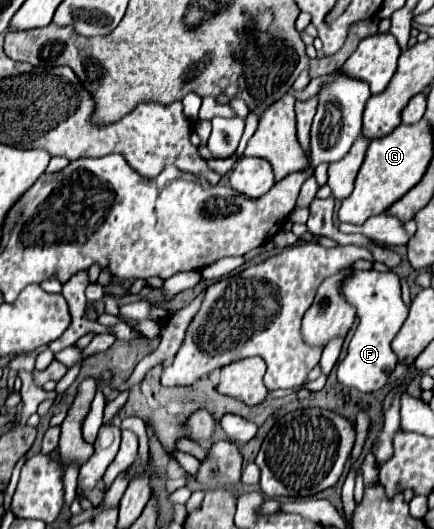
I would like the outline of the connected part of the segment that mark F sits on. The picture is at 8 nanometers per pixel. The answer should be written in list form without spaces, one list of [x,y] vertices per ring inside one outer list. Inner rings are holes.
[[[351,270],[349,276],[341,282],[343,298],[357,308],[359,326],[349,342],[347,358],[337,366],[337,378],[341,384],[357,388],[359,392],[371,393],[381,390],[389,384],[391,372],[395,370],[397,356],[391,348],[391,340],[395,338],[408,316],[409,307],[401,297],[401,284],[399,276],[389,272],[377,270]]]

